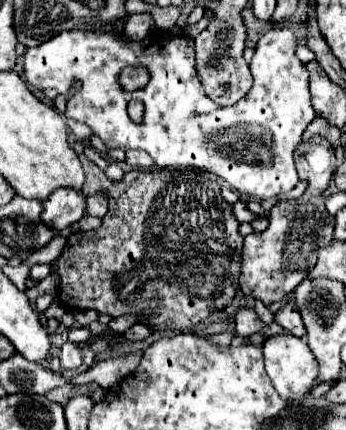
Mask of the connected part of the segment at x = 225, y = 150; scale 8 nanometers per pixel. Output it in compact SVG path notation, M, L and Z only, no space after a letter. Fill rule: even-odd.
M276 28L266 32L256 44L256 52L254 52L254 58L250 62L250 70L252 70L252 76L254 76L254 86L250 88L250 92L233 106L220 106L214 102L210 102L210 98L204 94L202 88L198 88L198 80L194 78L196 72L194 72L194 40L188 38L186 34L170 34L170 32L160 32L160 30L152 30L144 40L130 40L118 32L102 32L102 30L68 30L68 32L62 32L58 36L54 36L52 40L36 46L36 48L28 48L26 54L24 54L24 78L26 82L32 86L32 88L56 88L58 92L68 92L70 86L72 86L72 80L80 80L82 82L82 88L68 100L68 108L66 108L66 118L72 118L72 120L78 120L78 122L84 122L92 128L94 136L98 136L108 148L122 148L122 150L130 150L130 148L136 148L136 150L146 150L158 168L198 168L198 170L206 170L210 174L216 174L220 178L224 178L230 186L234 186L234 190L238 190L240 194L246 194L250 196L252 200L266 200L266 198L276 198L280 194L286 194L290 192L296 184L298 184L298 174L296 174L296 166L294 166L294 148L302 136L302 132L306 130L306 126L316 118L316 112L310 104L310 90L308 90L308 70L306 66L298 60L296 56L296 48L298 48L298 42L296 42L296 34L290 30L290 28ZM127 66L146 66L152 74L152 80L148 82L148 86L144 90L138 90L138 92L126 92L122 90L122 84L118 82L118 74L122 72L122 68ZM130 100L140 100L144 104L144 118L142 122L132 122L128 118L128 112L126 112L126 106ZM216 132L224 132L222 134L222 142L214 142L214 134Z

